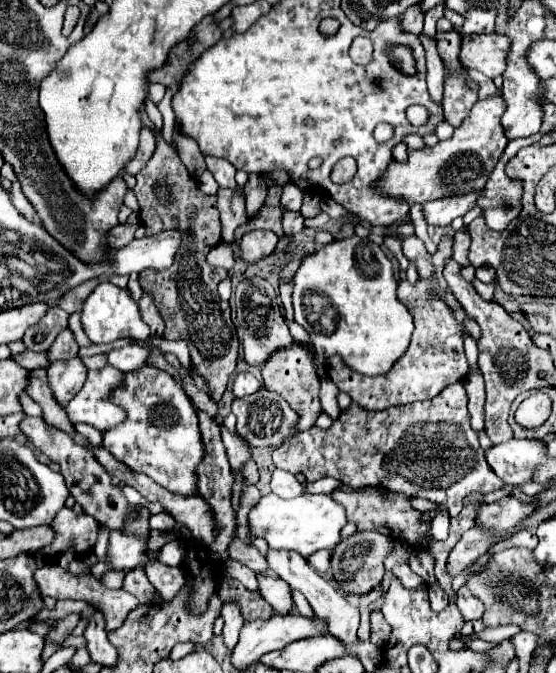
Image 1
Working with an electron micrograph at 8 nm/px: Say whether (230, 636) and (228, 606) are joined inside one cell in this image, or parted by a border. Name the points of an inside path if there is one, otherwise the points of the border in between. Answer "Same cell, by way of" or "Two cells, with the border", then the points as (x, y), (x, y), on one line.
Same cell, by way of (229, 621)

